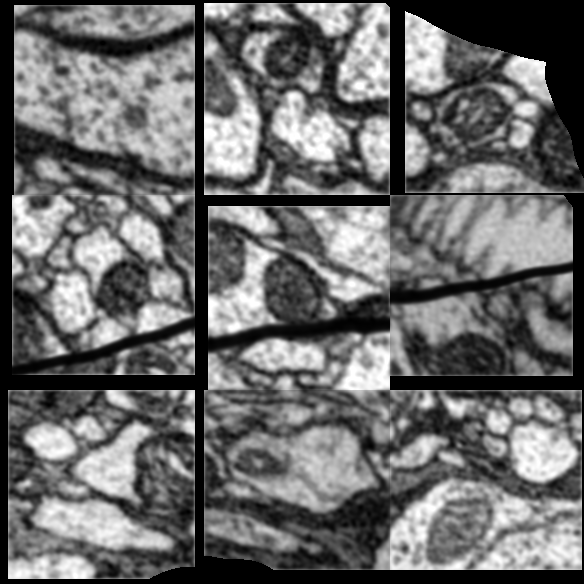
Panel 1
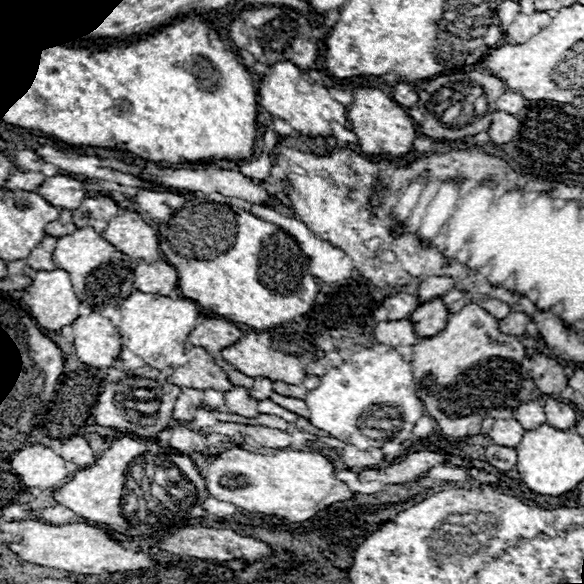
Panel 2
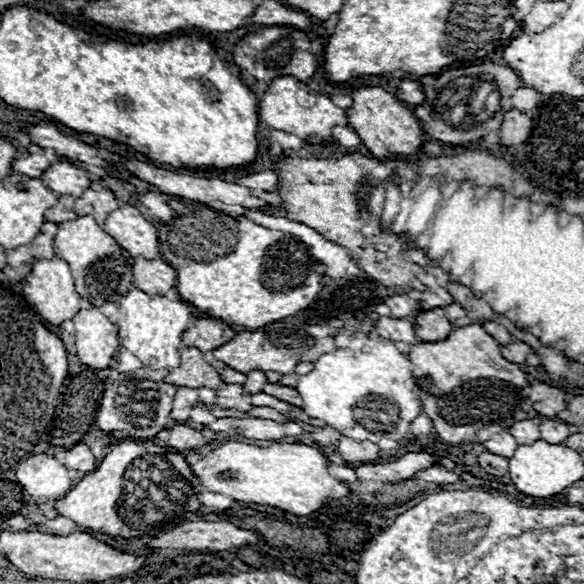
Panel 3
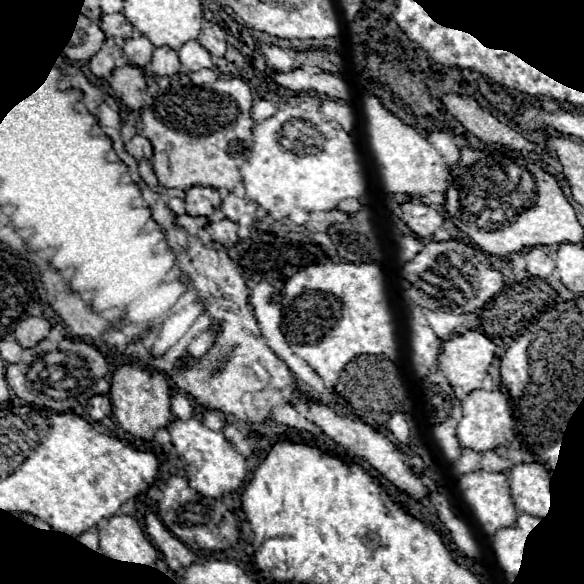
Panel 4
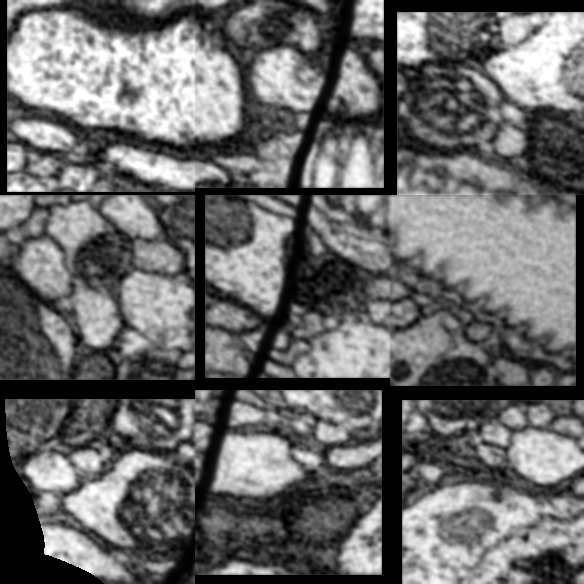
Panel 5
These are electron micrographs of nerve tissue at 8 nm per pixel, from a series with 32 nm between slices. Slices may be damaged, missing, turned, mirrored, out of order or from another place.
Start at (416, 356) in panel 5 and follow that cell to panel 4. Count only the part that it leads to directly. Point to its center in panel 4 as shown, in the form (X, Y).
(200, 132)

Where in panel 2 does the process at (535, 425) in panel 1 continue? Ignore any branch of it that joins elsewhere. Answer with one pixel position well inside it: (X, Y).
(552, 463)

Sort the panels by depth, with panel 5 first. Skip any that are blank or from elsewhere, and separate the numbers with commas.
5, 4, 3, 2, 1

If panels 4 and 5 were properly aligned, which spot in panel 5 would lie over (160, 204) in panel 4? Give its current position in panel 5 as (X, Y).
(440, 293)

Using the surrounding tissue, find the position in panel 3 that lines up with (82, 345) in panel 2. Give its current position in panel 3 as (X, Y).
(85, 344)

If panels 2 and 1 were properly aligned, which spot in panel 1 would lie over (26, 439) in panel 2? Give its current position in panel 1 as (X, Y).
(35, 416)

